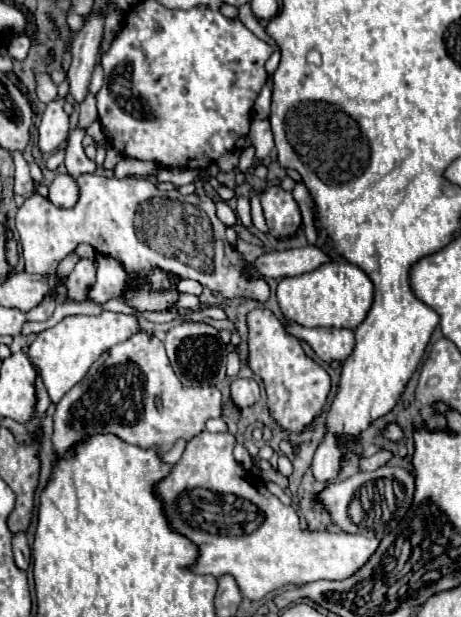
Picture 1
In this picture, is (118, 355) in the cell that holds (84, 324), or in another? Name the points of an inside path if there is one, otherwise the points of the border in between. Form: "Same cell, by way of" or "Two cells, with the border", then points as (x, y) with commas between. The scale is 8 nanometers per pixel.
Two cells, with the border (72, 387), (84, 379), (90, 367), (100, 358), (102, 353), (111, 349), (114, 345), (126, 341), (126, 339), (129, 339), (139, 330)

